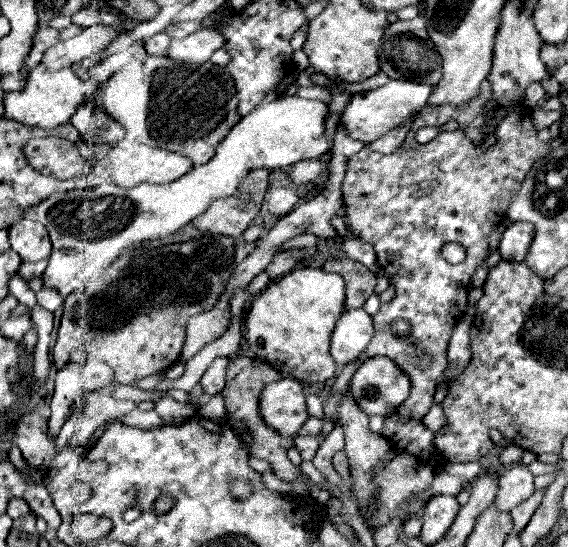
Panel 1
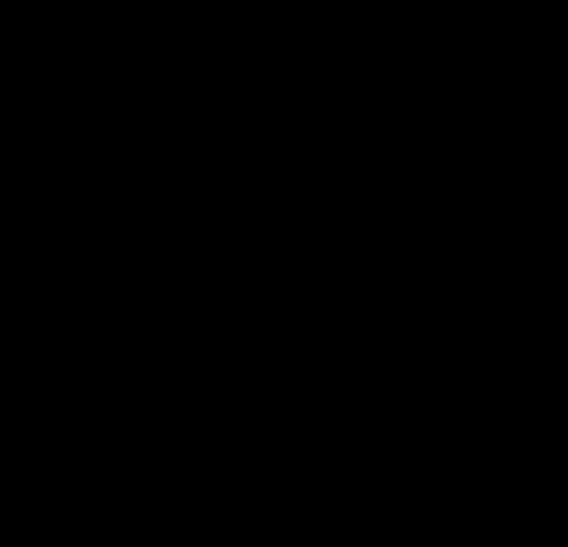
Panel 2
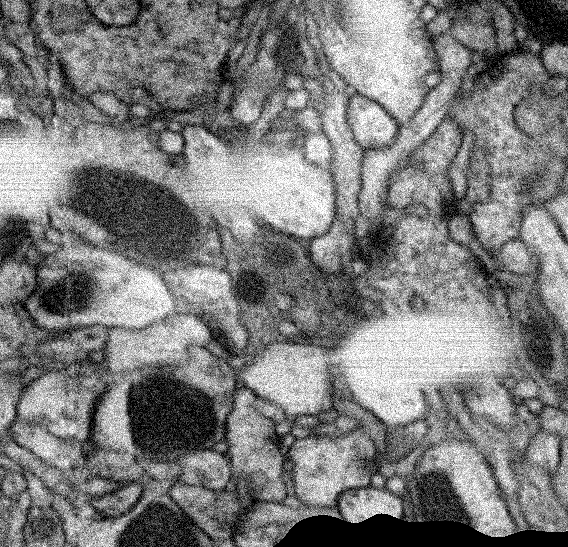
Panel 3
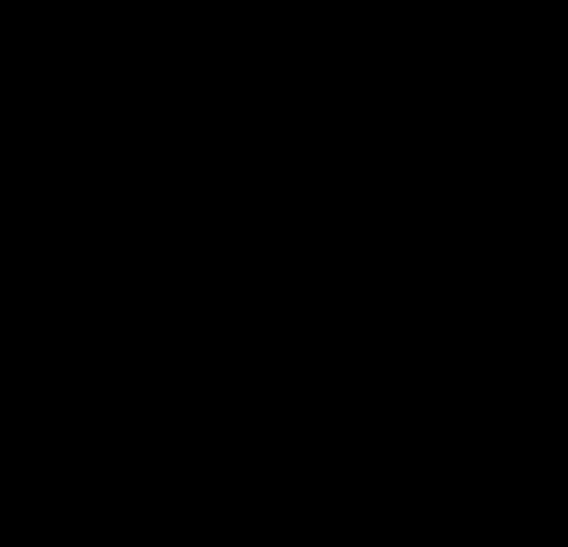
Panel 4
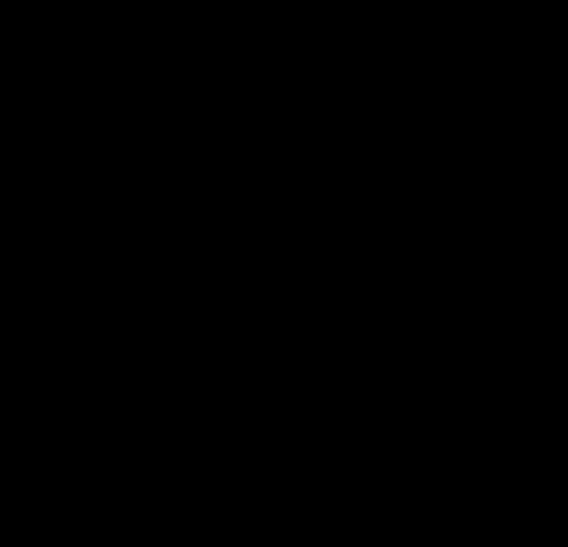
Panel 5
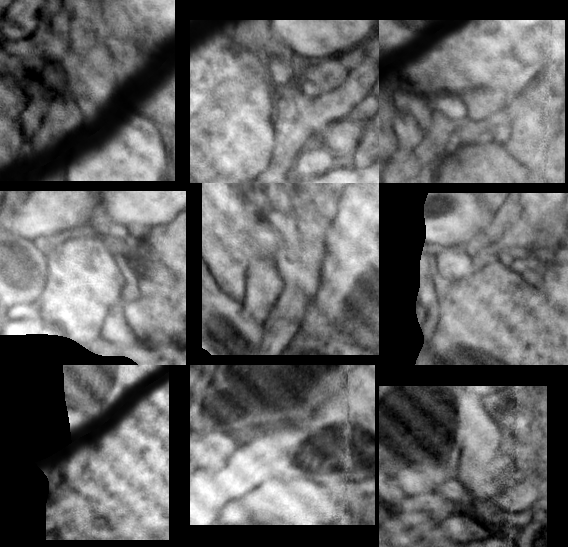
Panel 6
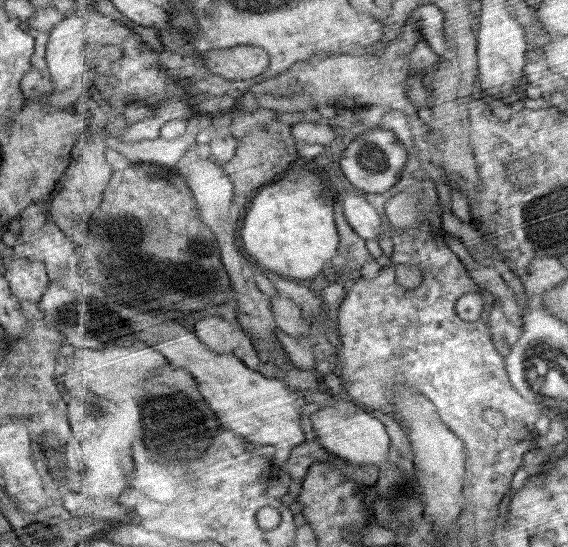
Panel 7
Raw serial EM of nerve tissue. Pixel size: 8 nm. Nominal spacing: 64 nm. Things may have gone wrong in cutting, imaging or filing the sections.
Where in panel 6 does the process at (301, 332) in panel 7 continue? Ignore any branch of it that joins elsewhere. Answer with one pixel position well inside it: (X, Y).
(330, 74)

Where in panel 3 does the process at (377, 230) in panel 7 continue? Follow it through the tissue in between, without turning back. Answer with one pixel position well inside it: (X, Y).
(316, 148)

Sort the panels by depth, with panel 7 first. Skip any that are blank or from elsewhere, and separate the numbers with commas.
7, 6, 1, 3

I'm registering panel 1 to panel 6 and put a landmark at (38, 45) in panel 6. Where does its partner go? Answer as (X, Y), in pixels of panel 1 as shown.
(421, 490)

